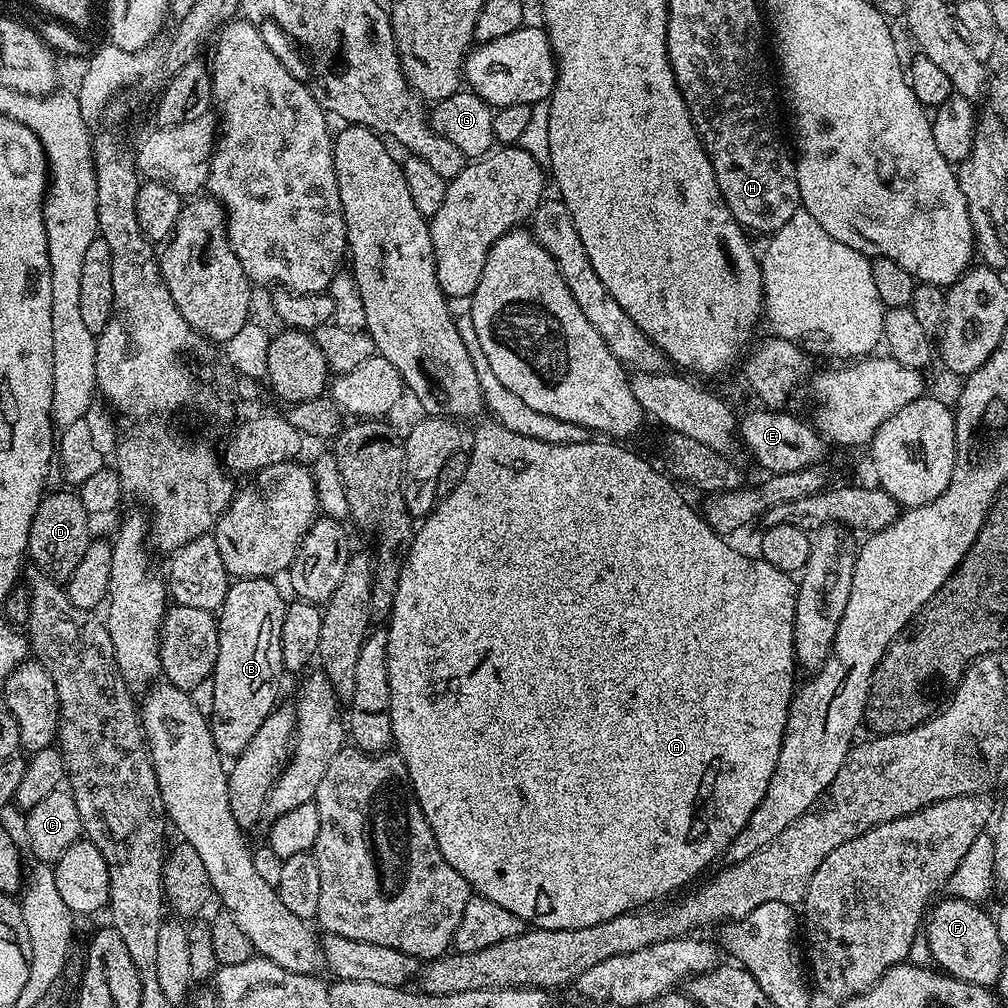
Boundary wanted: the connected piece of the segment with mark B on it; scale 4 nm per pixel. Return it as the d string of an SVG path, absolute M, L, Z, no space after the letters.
M262 576L233 579L228 585L224 604L218 609L218 662L210 681L212 708L216 711L216 717L213 715L210 723L214 746L218 746L220 755L225 758L235 758L239 752L246 750L250 738L258 734L258 726L266 722L279 701L276 699L280 696L280 679L286 676L280 641L286 599L276 582L275 579Z

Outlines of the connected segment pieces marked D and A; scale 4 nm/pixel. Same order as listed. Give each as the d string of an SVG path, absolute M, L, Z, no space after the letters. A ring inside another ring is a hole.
M52 490L40 497L36 505L34 522L30 522L27 555L32 556L31 563L40 571L57 582L67 582L70 574L74 574L78 562L82 562L82 554L86 554L90 543L88 536L88 520L90 514L86 506L82 506L79 495L72 490Z
M487 418L487 419L488 419L488 420L484 420L484 421L482 421L482 422L481 422L481 424L480 424L480 425L478 425L478 426L477 426L477 428L476 428L476 433L474 433L474 434L473 434L473 436L472 436L472 440L473 440L473 444L472 444L472 448L471 448L471 447L470 447L470 451L469 451L469 452L468 452L468 465L467 465L467 466L466 466L466 478L462 478L462 482L458 482L458 486L454 486L454 490L450 490L450 494L449 494L449 495L448 495L448 496L445 496L445 497L443 497L443 499L441 499L441 500L440 500L440 501L439 501L439 503L437 503L437 505L436 505L436 507L435 507L435 508L433 508L433 509L432 509L432 511L431 511L431 512L429 512L429 513L428 513L428 515L427 515L427 516L425 516L425 517L423 517L423 520L422 520L422 523L421 523L421 524L424 524L424 525L422 525L422 526L421 526L421 528L420 528L420 525L419 525L419 527L417 527L417 528L416 528L416 529L415 529L415 532L414 532L414 535L413 535L413 538L412 538L412 545L411 545L411 546L410 546L410 550L409 550L409 551L408 551L408 555L407 555L407 556L405 556L405 558L404 558L404 565L403 565L403 566L402 566L402 570L401 570L401 571L400 571L400 577L399 577L399 578L398 578L398 590L397 590L397 591L396 591L396 593L395 593L395 594L394 594L394 602L393 602L393 608L392 608L392 612L391 612L391 613L390 613L390 614L389 614L389 616L388 616L388 618L387 618L387 621L386 621L386 631L387 631L387 634L388 634L388 645L387 645L387 646L386 646L386 670L387 670L387 671L388 671L388 681L389 681L389 682L390 682L390 722L391 722L391 723L392 723L392 743L393 743L393 745L394 745L394 751L395 751L395 752L396 752L396 753L398 753L398 754L399 754L399 756L400 756L400 757L401 757L401 758L402 758L402 762L403 762L403 763L404 763L404 765L405 765L405 766L406 766L406 770L407 770L407 771L408 771L408 780L409 780L409 782L410 782L410 783L412 783L412 793L414 793L414 795L415 795L415 796L416 796L416 801L417 801L417 802L418 802L418 806L419 806L419 807L420 807L420 809L421 809L421 810L422 810L422 814L426 814L426 822L430 822L430 830L434 830L434 838L435 838L435 839L436 839L436 841L437 841L437 842L438 842L438 850L442 850L442 858L446 858L446 862L450 862L450 866L454 866L454 870L458 870L458 874L462 874L462 878L466 878L466 882L467 882L467 883L468 883L468 885L469 885L469 886L470 886L470 887L471 887L471 888L472 888L472 890L473 890L473 893L475 893L475 895L477 895L477 896L481 896L481 897L482 897L482 898L490 898L490 902L495 902L495 904L497 904L497 905L498 905L498 906L502 906L502 907L504 907L504 908L505 908L505 910L510 910L510 914L518 914L518 918L522 918L522 919L523 919L523 920L524 920L524 923L525 923L525 925L528 925L528 926L531 926L531 927L533 927L533 928L545 928L545 929L546 929L546 930L578 930L578 929L579 929L579 928L585 928L585 927L586 927L586 926L598 926L598 922L610 922L610 918L618 918L618 917L619 917L619 916L621 916L621 915L622 915L622 914L626 914L626 913L627 913L627 912L635 912L635 911L637 911L637 910L640 910L640 909L643 909L643 908L644 908L644 907L645 907L645 906L652 906L652 905L655 905L655 904L652 904L652 903L654 903L654 902L655 902L655 900L660 900L660 899L662 899L662 898L663 898L663 896L668 896L668 895L670 895L670 894L671 894L671 892L676 892L676 891L678 891L678 890L679 890L679 888L684 888L684 887L686 887L686 886L687 886L687 884L688 884L688 883L690 883L690 882L691 882L691 880L692 880L692 879L694 879L694 878L695 878L695 876L696 876L696 875L698 875L698 874L699 874L699 872L704 872L704 871L706 871L706 870L707 870L707 868L708 868L708 867L710 867L710 866L711 866L711 864L712 864L712 863L714 863L714 862L715 862L715 860L716 860L716 859L718 859L718 858L719 858L719 856L720 856L720 859L721 859L721 856L722 856L722 853L723 853L723 852L724 852L724 851L725 851L725 849L727 849L727 847L728 847L728 845L729 845L729 844L731 844L731 843L732 843L732 839L733 839L733 838L734 838L734 837L736 837L736 836L737 836L737 835L738 835L738 834L739 834L739 832L740 832L740 831L741 831L741 830L742 830L742 826L746 826L746 822L747 822L747 821L748 821L748 819L749 819L749 818L750 818L750 814L754 814L754 810L755 810L755 809L756 809L756 807L757 807L757 806L758 806L758 802L762 802L762 798L763 798L763 797L764 797L764 795L765 795L765 794L766 794L766 790L767 790L767 789L768 789L768 787L769 787L769 786L770 786L770 778L771 778L771 777L772 777L772 775L773 775L773 774L774 774L774 766L778 766L778 750L782 750L782 738L783 738L783 737L784 737L784 731L785 731L785 730L786 730L786 722L787 722L787 721L788 721L788 711L789 711L789 710L790 710L790 702L791 702L791 701L792 701L792 694L793 694L793 691L794 691L794 689L795 689L795 688L796 688L796 687L797 687L797 684L798 684L798 679L797 679L797 680L796 680L796 672L797 672L797 673L798 673L798 661L797 661L797 659L796 659L796 647L795 647L795 646L794 646L794 610L795 610L795 609L796 609L796 590L797 590L797 587L798 587L798 584L797 584L797 581L796 581L796 580L795 580L795 579L793 579L793 577L792 577L792 580L791 580L791 578L790 578L790 577L788 577L788 576L791 576L791 575L789 575L789 573L788 573L788 572L787 572L787 571L785 571L785 569L783 569L783 568L775 568L775 567L774 567L774 566L770 566L770 562L766 562L766 561L765 561L765 560L764 560L764 559L762 559L762 558L755 558L755 559L756 559L756 560L751 560L751 558L750 558L750 557L748 557L748 556L743 556L743 554L742 554L742 553L740 553L740 552L739 552L739 550L738 550L738 549L736 549L736 548L731 548L731 546L730 546L730 545L728 545L728 543L729 543L729 541L728 541L728 540L727 540L727 539L725 539L725 537L722 537L722 536L720 536L720 535L718 535L718 533L716 533L716 531L715 531L715 530L714 530L714 529L713 529L713 528L712 528L712 527L710 527L710 526L709 526L709 524L708 524L708 523L706 523L706 522L705 522L705 520L704 520L704 517L703 517L703 515L701 515L701 513L700 513L700 512L699 512L699 511L697 511L697 509L696 509L696 512L695 512L695 510L694 510L694 509L692 509L692 508L691 508L691 506L690 506L690 505L688 505L688 504L687 504L687 502L686 502L686 501L684 501L684 496L683 496L683 494L682 494L682 493L680 493L680 492L679 492L679 490L680 490L680 491L681 491L681 489L680 489L680 488L679 488L679 487L677 487L677 485L676 485L676 484L675 484L675 483L673 483L673 481L672 481L672 480L671 480L671 479L669 479L669 477L668 477L668 476L667 476L667 475L665 475L665 473L664 473L664 472L663 472L663 471L661 471L661 469L660 469L660 468L659 468L659 467L657 467L657 468L658 468L658 469L656 469L656 468L655 468L655 466L654 466L654 465L652 465L652 464L647 464L647 462L646 462L646 461L644 461L644 460L643 460L643 458L642 458L642 457L640 457L640 456L639 456L639 454L638 454L638 453L636 453L636 452L631 452L631 450L630 450L630 449L628 449L628 446L625 446L625 445L624 445L624 444L623 444L623 443L620 443L620 442L600 442L600 443L604 443L604 444L595 444L595 442L589 442L589 443L586 443L586 444L551 444L551 443L550 443L550 442L542 442L542 441L541 441L541 440L535 440L535 439L534 439L534 438L530 438L530 437L529 437L529 436L523 436L523 435L522 435L522 434L518 434L518 433L517 433L517 432L515 432L515 431L514 431L514 430L512 430L512 429L510 429L510 428L508 428L508 427L507 427L507 426L506 426L506 425L504 425L504 424L502 424L502 423L500 423L500 421L499 421L499 420L497 420L497 419L495 419L495 418Z

